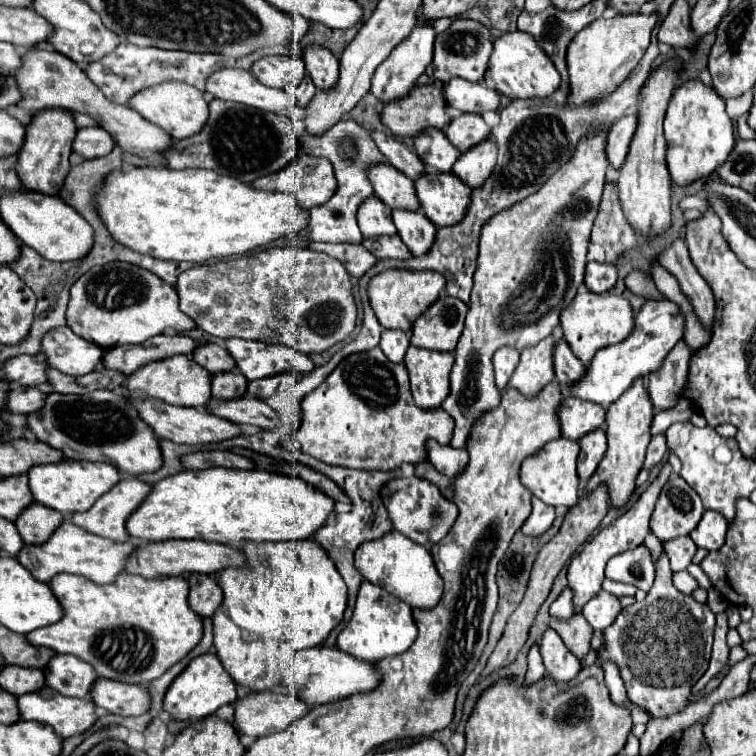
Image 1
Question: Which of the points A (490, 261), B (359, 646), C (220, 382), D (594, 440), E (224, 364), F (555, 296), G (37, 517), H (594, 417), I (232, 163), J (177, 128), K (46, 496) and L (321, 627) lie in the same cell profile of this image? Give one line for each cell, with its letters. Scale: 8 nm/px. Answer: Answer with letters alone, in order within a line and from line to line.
A F
B
C
D
E
G
H
I
J
K
L

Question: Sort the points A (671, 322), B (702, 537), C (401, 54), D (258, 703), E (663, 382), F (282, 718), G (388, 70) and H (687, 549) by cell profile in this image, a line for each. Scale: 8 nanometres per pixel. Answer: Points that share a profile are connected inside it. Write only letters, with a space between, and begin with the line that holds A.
A
B
C G
D F
E
H

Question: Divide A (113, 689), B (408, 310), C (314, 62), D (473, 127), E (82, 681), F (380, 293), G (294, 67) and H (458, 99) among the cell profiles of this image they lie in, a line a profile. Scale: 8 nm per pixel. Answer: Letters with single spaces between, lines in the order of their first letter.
A
B F
C
D
E
G
H

